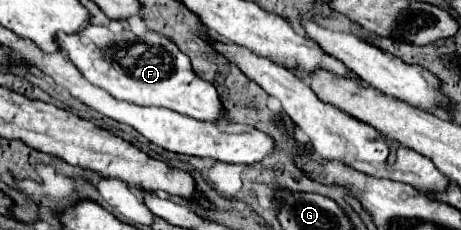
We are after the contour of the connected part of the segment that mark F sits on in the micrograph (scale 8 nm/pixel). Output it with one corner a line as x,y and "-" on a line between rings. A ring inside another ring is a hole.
87,25
75,35
59,33
55,43
89,83
109,91
115,99
149,107
169,107
201,121
221,119
221,101
217,101
213,85
195,75
189,57
163,33
145,31
137,37
129,29
111,33
109,27

